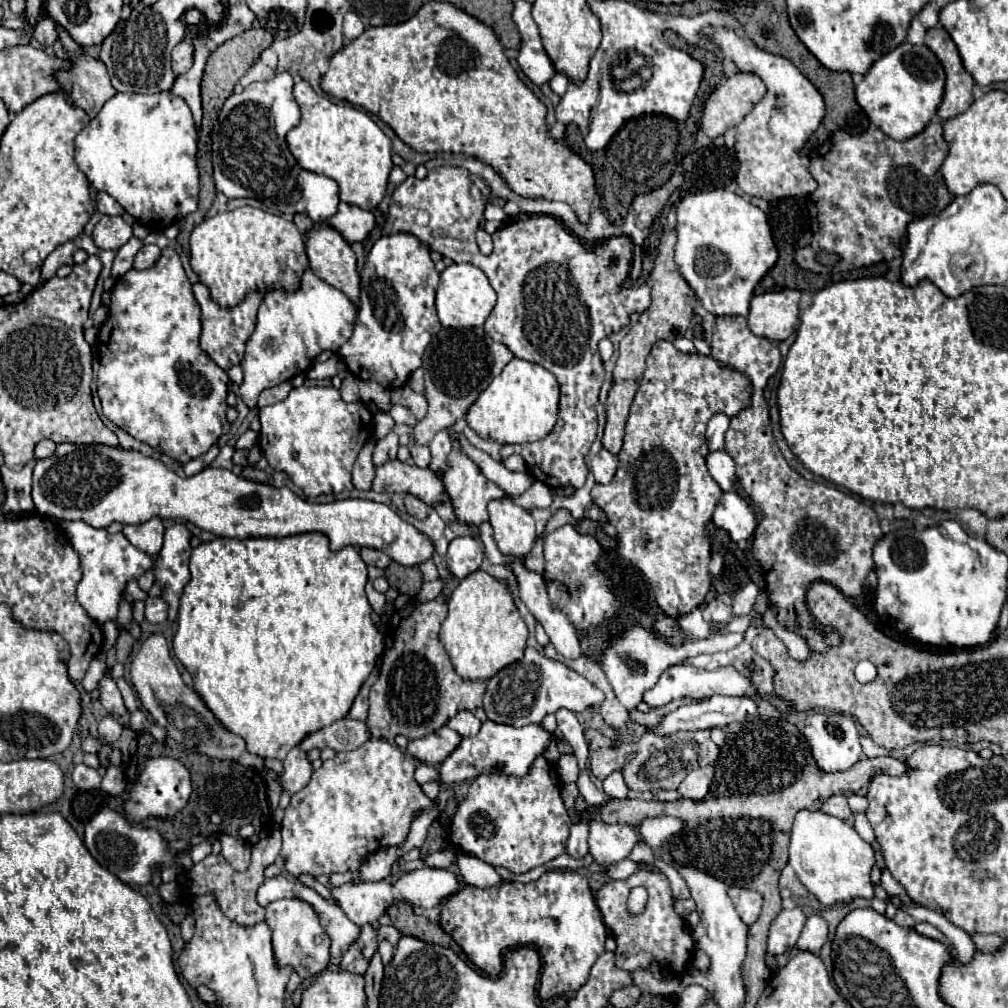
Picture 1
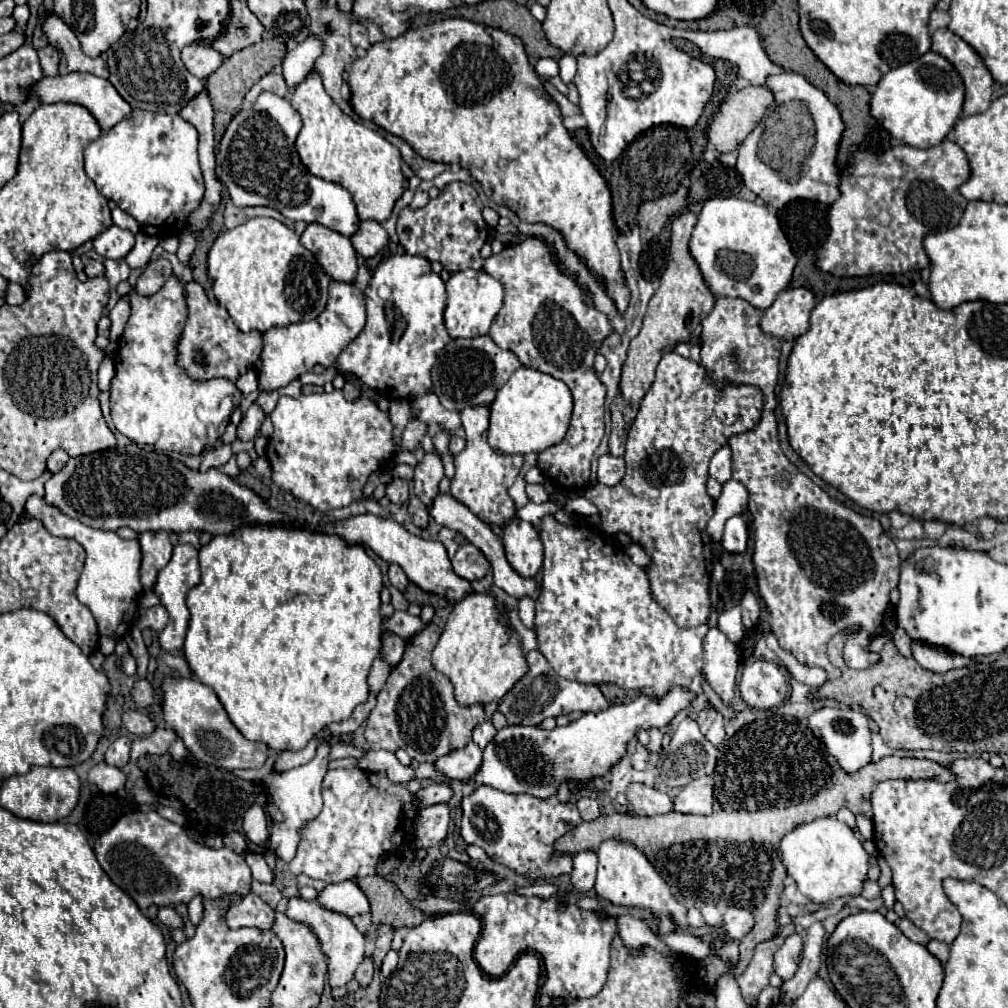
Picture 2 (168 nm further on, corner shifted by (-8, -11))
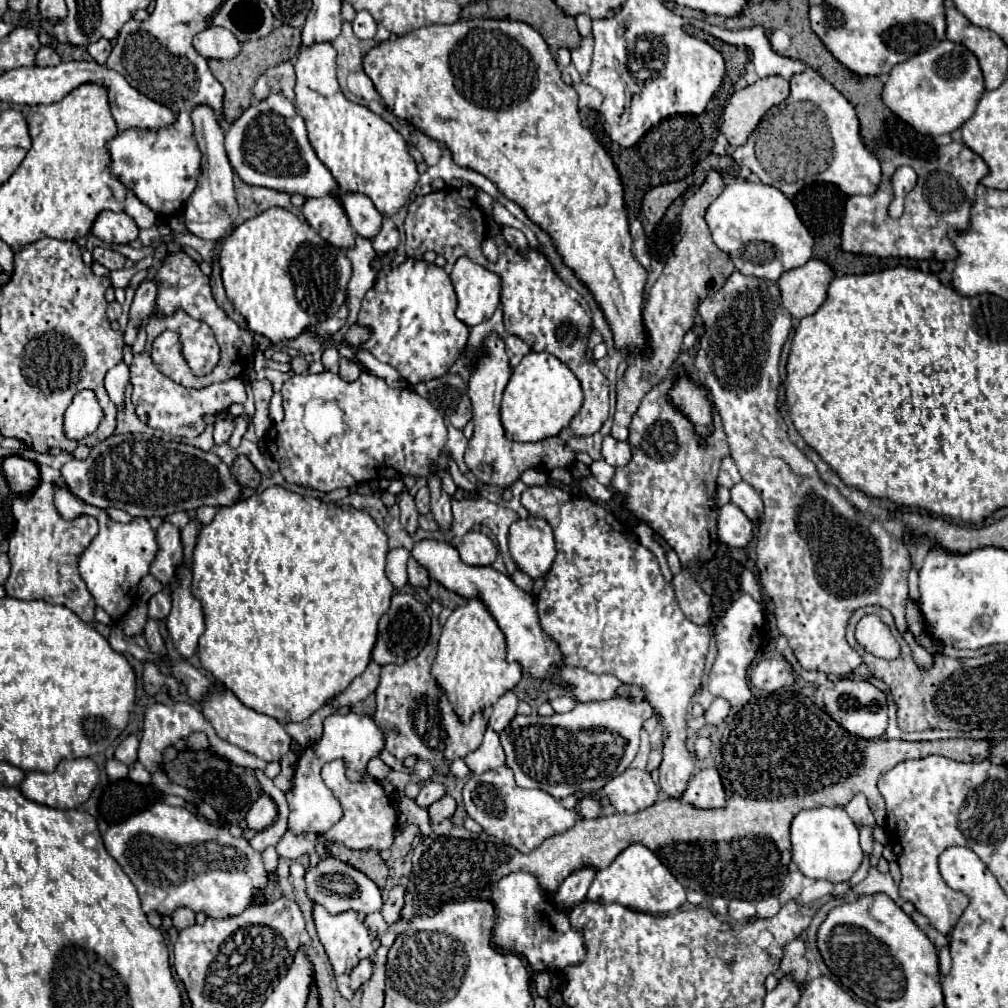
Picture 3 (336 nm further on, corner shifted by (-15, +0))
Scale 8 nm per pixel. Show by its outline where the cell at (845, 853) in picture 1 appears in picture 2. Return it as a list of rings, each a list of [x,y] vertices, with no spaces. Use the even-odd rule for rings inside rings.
[[[823,817],[799,825],[781,839],[781,861],[799,887],[799,891],[815,903],[835,901],[845,895],[859,895],[867,879],[869,855],[859,837],[837,817]]]

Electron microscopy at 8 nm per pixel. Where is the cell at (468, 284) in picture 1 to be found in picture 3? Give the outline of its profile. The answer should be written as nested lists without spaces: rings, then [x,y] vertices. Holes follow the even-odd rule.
[[[464,256],[454,264],[450,278],[458,294],[456,318],[468,328],[490,320],[500,304],[500,276]]]

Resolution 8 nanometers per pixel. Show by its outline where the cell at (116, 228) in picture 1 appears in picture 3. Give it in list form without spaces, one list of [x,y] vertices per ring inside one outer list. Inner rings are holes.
[[[106,210],[96,218],[92,234],[106,244],[130,244],[138,238],[138,226],[126,212]]]

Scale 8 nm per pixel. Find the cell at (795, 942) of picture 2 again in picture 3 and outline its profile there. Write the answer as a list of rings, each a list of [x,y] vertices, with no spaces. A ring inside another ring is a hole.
[[[796,938],[784,946],[784,958],[780,964],[782,972],[786,976],[792,976],[798,982],[806,982],[806,970],[808,970],[808,960],[806,960],[806,944],[804,940]]]

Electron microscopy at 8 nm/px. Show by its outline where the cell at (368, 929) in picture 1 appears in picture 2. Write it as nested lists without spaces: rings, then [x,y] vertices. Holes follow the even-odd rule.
[[[365,957],[355,971],[355,979],[359,981],[359,987],[367,987],[371,983],[371,977],[373,977],[373,961],[371,957]]]

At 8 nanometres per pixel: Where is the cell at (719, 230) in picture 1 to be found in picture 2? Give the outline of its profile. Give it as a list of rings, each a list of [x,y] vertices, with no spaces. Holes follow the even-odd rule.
[[[715,197],[705,201],[689,249],[715,297],[745,297],[759,309],[767,309],[789,285],[797,263],[777,215],[765,205],[739,197]]]

